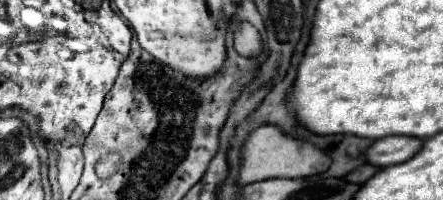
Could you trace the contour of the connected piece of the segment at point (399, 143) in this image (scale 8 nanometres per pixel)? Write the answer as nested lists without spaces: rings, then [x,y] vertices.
[[[383,137],[377,139],[365,153],[365,163],[375,165],[375,167],[389,167],[389,165],[397,165],[403,163],[407,159],[411,159],[419,147],[421,147],[421,139],[415,137]]]

